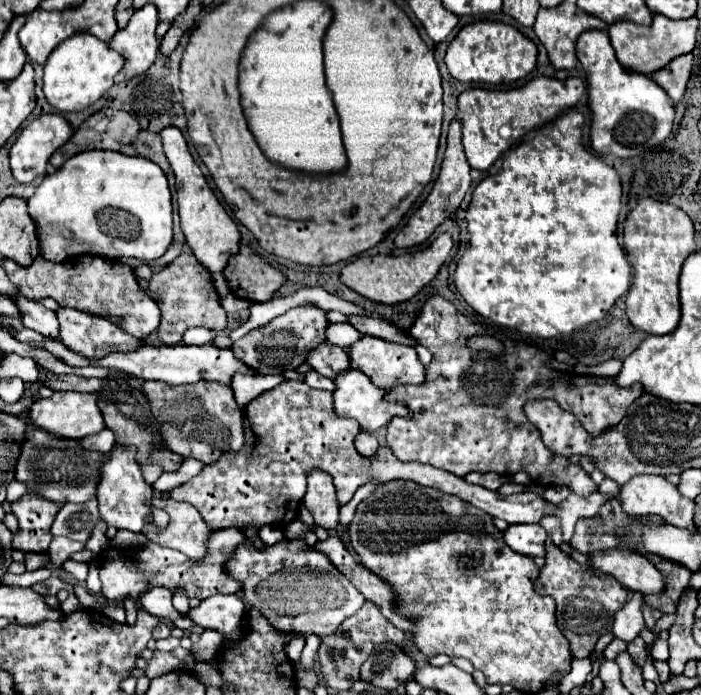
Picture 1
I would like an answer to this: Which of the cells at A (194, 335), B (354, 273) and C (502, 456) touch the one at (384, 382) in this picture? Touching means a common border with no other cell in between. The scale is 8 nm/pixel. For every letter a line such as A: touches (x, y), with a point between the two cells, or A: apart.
A: apart
B: apart
C: touches (409, 383)

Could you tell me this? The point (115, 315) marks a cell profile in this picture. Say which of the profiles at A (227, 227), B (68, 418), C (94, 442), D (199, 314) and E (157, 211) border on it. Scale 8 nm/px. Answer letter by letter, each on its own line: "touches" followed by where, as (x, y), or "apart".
A: apart
B: apart
C: apart
D: touches (160, 315)
E: touches (99, 256)

